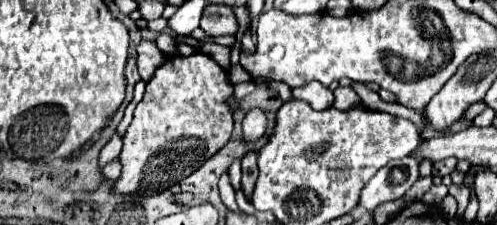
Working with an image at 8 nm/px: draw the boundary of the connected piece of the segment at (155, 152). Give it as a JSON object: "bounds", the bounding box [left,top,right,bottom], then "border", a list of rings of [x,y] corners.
{"bounds":[115,53,233,193],"border":[[[193,53],[189,57],[171,57],[167,59],[147,83],[143,99],[137,103],[133,121],[123,135],[123,151],[119,155],[123,163],[121,177],[115,181],[117,193],[135,193],[135,191],[163,191],[173,187],[195,169],[199,169],[207,159],[211,159],[231,137],[233,117],[227,107],[227,97],[233,93],[233,85],[227,77],[227,71],[215,63],[209,55]]]}

